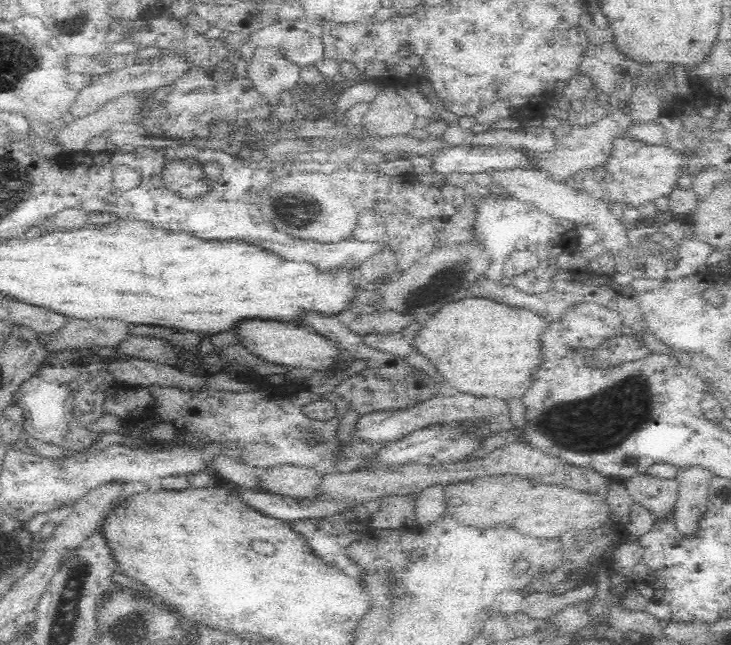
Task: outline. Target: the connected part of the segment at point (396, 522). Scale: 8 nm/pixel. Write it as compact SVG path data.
M386 497L379 501L379 509L371 516L369 526L372 529L400 529L412 526L414 499L410 497Z

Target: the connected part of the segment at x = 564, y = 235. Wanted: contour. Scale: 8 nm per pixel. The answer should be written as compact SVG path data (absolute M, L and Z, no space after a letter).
M479 192L478 207L480 207L477 223L475 224L475 236L479 236L490 255L490 268L484 274L488 280L497 283L503 276L503 264L506 257L514 251L529 251L539 268L558 277L563 274L563 265L560 261L568 253L577 251L576 233L579 225L550 216L544 210L530 202L519 199L511 201L499 200L487 193Z

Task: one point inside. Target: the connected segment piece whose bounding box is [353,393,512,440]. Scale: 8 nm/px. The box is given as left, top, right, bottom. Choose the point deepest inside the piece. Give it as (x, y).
(394, 424)

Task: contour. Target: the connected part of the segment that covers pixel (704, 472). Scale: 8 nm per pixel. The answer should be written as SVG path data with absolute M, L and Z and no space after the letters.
M684 466L675 476L678 494L675 502L675 517L678 529L686 535L695 532L694 526L706 510L709 484L713 473L704 466Z

